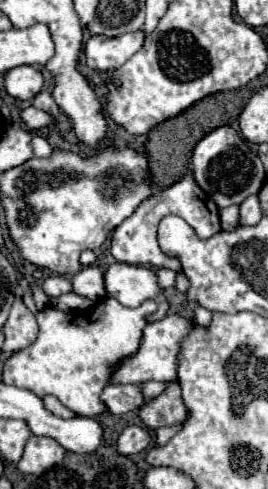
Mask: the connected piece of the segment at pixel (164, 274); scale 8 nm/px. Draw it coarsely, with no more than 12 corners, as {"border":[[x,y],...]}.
{"border":[[159,268],[159,286],[171,288],[183,270]]}

